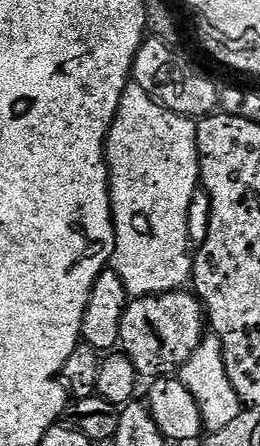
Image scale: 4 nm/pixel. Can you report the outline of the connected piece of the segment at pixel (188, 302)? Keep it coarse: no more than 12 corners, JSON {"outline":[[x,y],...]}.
{"outline":[[189,290],[134,297],[120,351],[150,381],[181,372],[207,327]]}

